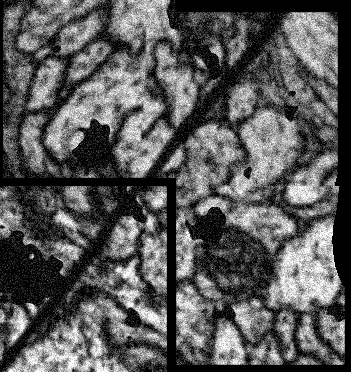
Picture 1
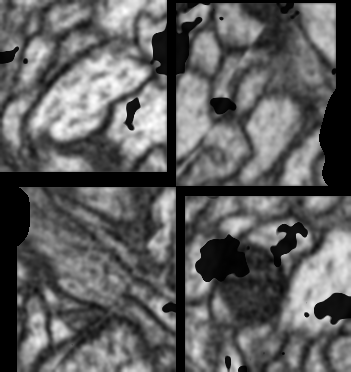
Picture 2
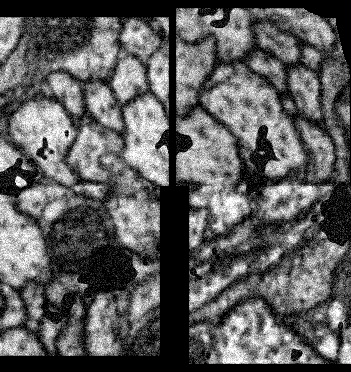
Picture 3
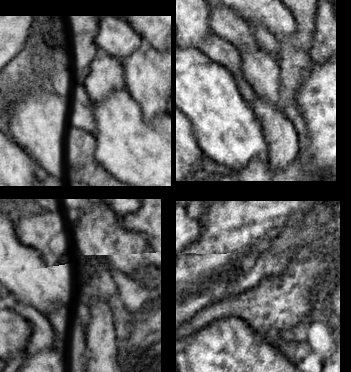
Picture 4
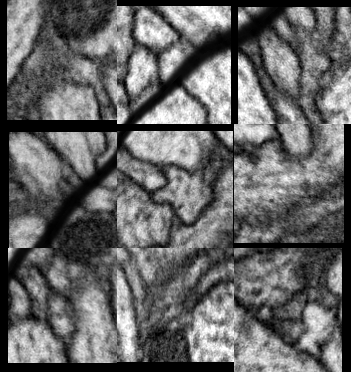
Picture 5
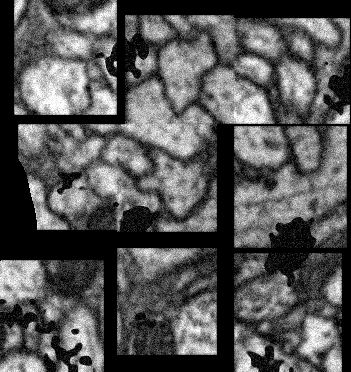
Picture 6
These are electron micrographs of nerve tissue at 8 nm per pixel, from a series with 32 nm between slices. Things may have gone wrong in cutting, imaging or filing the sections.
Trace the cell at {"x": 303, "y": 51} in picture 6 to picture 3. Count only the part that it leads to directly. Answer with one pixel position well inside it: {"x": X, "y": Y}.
{"x": 311, "y": 57}

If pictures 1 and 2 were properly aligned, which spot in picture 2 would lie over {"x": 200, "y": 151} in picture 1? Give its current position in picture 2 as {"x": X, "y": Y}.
{"x": 210, "y": 150}

